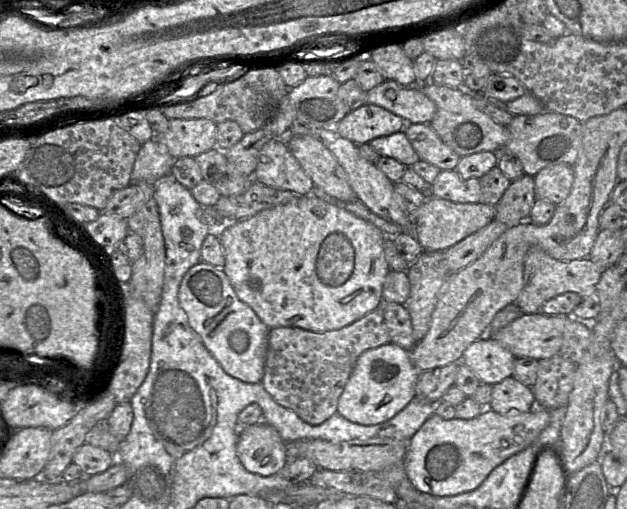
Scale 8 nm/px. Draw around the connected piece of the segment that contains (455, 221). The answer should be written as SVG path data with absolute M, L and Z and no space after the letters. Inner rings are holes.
M428 197L414 212L413 234L423 251L445 251L495 219L495 207L486 203L455 203Z

